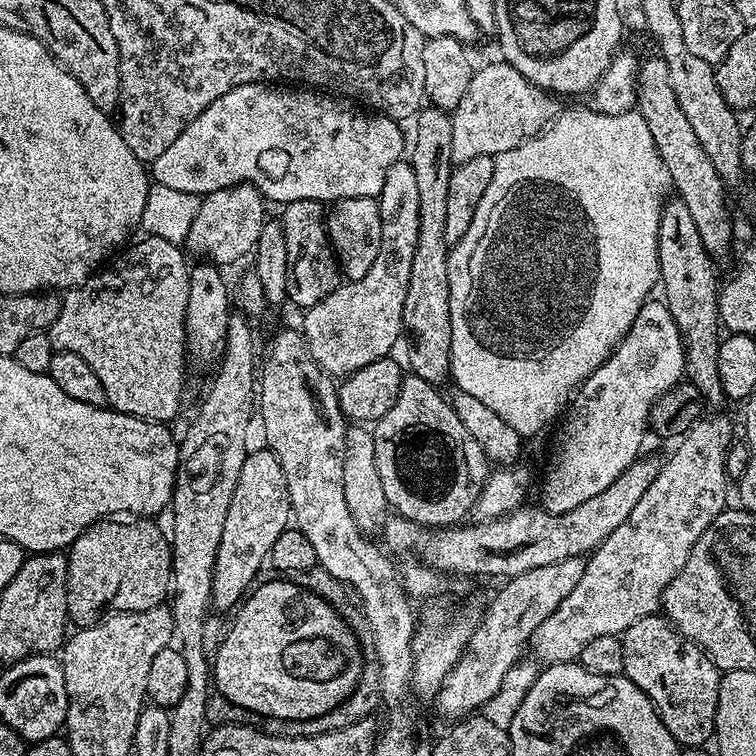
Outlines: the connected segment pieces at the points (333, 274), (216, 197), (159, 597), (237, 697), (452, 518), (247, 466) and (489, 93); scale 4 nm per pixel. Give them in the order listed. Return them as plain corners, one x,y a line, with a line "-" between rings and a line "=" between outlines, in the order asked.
299,200
283,205
282,223
286,234
286,262
288,263
288,294
287,299
293,300
300,310
313,308
326,294
340,287
342,273
339,264
336,263
336,253
332,251
332,245
328,243
328,226
326,223
326,208
319,200
=
235,184
209,192
200,202
198,214
185,238
185,249
197,259
218,266
232,264
255,249
258,236
266,219
266,202
252,184
=
116,518
100,520
90,525
67,549
68,577
66,578
66,606
68,618
77,629
98,624
105,616
118,612
141,612
164,604
172,586
172,545
169,537
152,524
151,519
136,518
133,524
119,524
=
276,578
280,580
268,580
265,584
257,583
255,587
247,593
246,599
239,605
235,613
236,621
232,624
232,629
224,636
224,641
220,644
216,656
214,652
214,663
210,672
214,677
214,688
221,692
230,703
236,708
245,708
248,712
257,712
260,718
273,716
279,720
309,720
318,718
322,714
332,712
336,707
347,701
356,691
356,683
360,680
360,675
364,672
364,656
360,653
360,644
356,641
354,633
348,629
348,624
336,613
336,604
329,602
322,596
316,596
309,592
307,588
300,587
299,583
292,578
=
405,375
394,406
390,406
390,410
386,410
383,418
375,421
371,429
374,466
378,466
378,478
382,482
389,509
425,529
459,525
465,519
463,516
475,509
476,499
490,471
490,461
484,455
482,446
474,442
474,434
462,426
451,403
440,397
440,391
439,387
427,384
422,378
=
260,446
257,452
256,449
249,451
242,462
242,474
238,474
238,486
234,486
226,526
222,526
216,566
212,569
212,604
215,607
235,609
245,599
260,567
269,559
278,534
289,528
291,514
290,490
278,458
267,446
=
507,62
484,64
472,73
470,90
462,94
462,102
451,113
454,126
453,165
470,162
479,156
497,157
501,152
517,148
523,140
543,132
558,115
557,97
544,92

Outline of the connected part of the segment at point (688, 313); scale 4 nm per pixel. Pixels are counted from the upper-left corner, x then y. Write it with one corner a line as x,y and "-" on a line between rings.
672,198
664,205
658,222
659,283
664,284
662,299
667,304
672,321
678,326
684,341
684,370
687,383
698,386
705,405
725,403
722,378
718,374
718,354
722,343
720,323
720,297
718,276
714,260
709,256
699,238
694,217
679,198

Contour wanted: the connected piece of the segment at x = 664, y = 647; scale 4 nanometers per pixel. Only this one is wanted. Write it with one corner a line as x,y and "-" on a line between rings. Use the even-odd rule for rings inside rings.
663,615
642,618
623,632
621,662
624,663
623,675
632,680
634,686
641,688
652,699
656,713
660,715
666,730
670,730
677,744
684,748
698,748
707,745
715,737
716,715
722,691
722,673
696,643
687,640
682,633
677,632

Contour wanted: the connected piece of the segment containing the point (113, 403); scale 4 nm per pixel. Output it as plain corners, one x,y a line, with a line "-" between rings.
145,235
143,239
137,244
135,242
129,243
111,263
89,276
85,284
79,284
77,288
67,289
60,301
58,318
46,331
55,351
78,354
78,358
84,359
94,369
94,374
98,374
98,382
102,382
102,387
106,390
107,407
111,408
112,411
137,416
143,420
172,422
172,419
179,414
180,403
184,400
184,360
186,361
188,356
188,335
184,323
186,322
186,298
190,298
190,278
188,277
190,264
184,261
186,252
181,245
171,244
165,238
149,235

